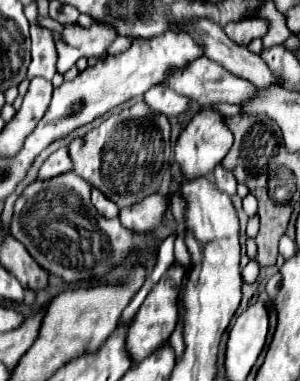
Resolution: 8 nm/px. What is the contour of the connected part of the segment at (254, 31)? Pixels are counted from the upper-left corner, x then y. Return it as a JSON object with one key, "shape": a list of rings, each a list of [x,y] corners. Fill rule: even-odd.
{"shape":[[[241,19],[225,25],[225,33],[239,45],[249,45],[251,39],[263,37],[267,33],[267,23],[263,19]]]}

